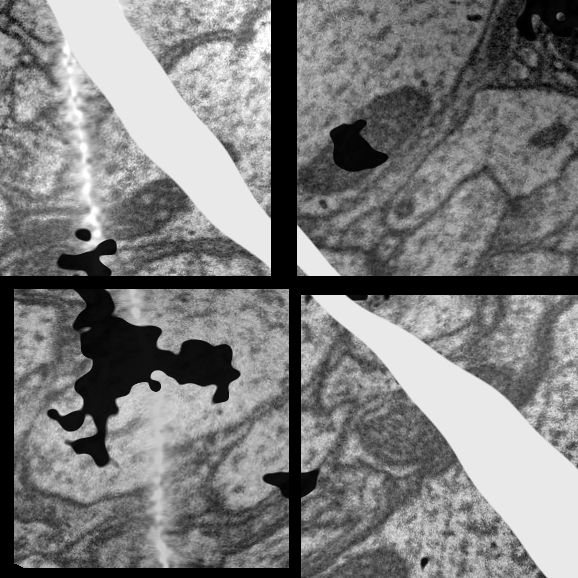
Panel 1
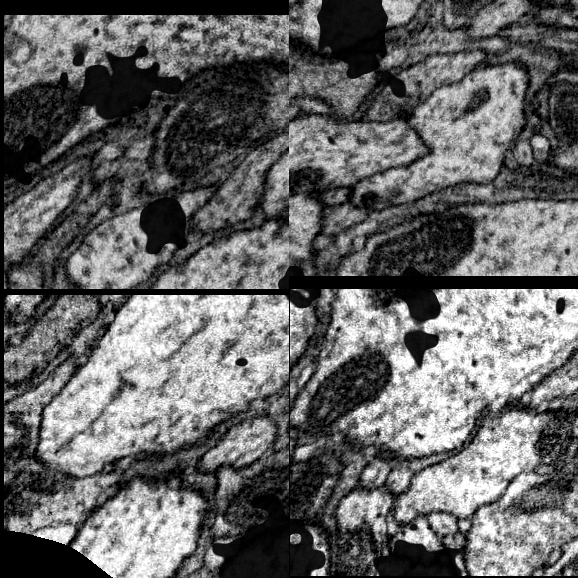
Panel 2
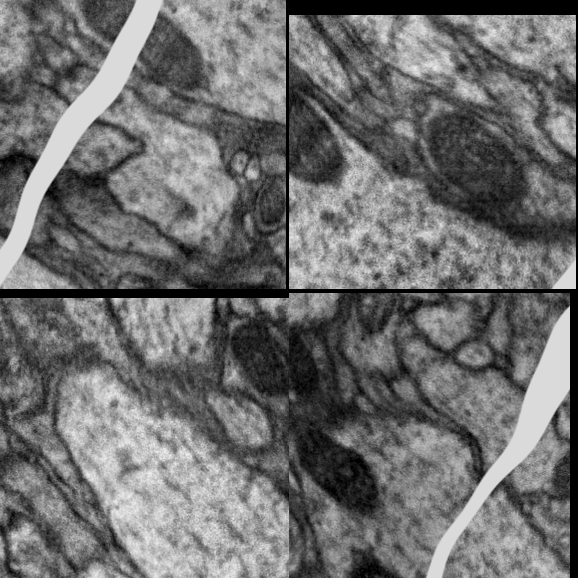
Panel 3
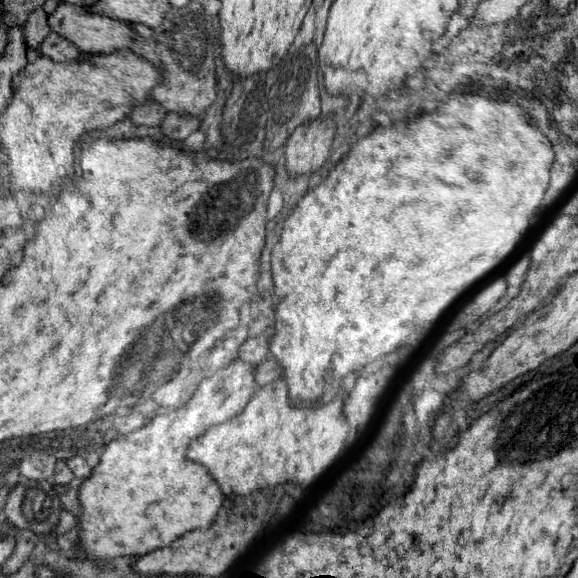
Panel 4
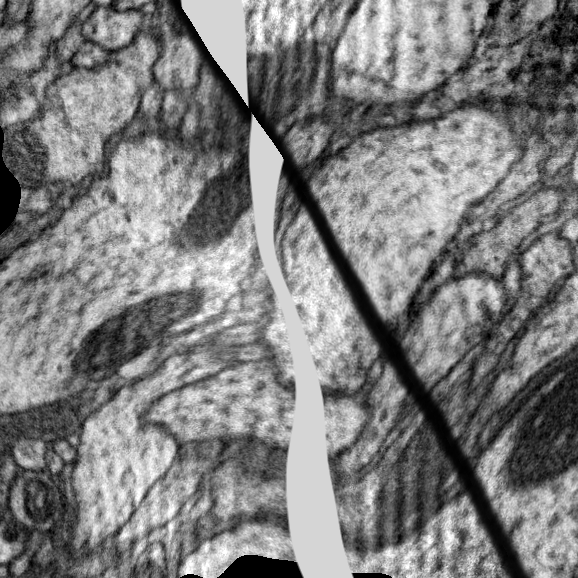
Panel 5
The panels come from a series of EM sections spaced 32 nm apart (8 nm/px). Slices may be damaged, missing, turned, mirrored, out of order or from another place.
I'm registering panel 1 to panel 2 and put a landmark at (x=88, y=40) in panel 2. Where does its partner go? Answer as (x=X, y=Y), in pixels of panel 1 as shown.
(x=446, y=574)

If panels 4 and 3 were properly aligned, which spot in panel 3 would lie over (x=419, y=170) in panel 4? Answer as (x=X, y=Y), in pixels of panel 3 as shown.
(x=157, y=453)

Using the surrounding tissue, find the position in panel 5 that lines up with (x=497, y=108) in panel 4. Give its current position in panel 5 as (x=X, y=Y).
(x=494, y=114)

